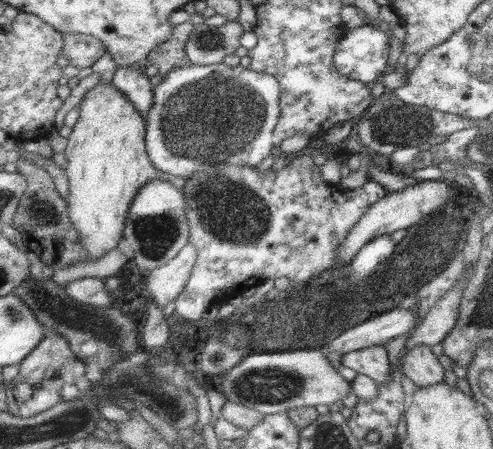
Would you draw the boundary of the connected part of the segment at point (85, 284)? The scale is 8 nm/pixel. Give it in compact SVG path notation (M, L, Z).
M78 278L64 285L64 289L74 300L85 306L112 307L115 299L114 295L106 290L104 280L98 278Z

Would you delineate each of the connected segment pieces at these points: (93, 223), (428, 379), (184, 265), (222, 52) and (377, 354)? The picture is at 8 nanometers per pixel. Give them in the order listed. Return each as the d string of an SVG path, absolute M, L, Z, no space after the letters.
M98 83L93 86L80 101L79 118L68 136L65 154L68 160L66 169L69 180L68 214L72 226L78 232L78 238L89 254L89 260L98 260L101 256L116 249L124 238L124 228L128 210L140 187L154 179L169 180L177 188L183 189L187 183L185 177L172 176L153 167L146 150L145 116L133 105L133 102L119 89L110 83Z
M428 346L408 350L401 361L403 373L418 387L432 386L444 380L445 369Z
M186 244L165 266L147 272L146 288L150 298L164 308L183 291L196 265L198 252L194 244Z
M238 20L212 27L207 23L195 24L185 44L187 59L194 64L222 63L224 56L234 54L240 47L240 35L244 32Z
M384 345L368 346L361 350L344 353L341 364L352 368L357 374L365 374L378 384L391 379L391 364Z

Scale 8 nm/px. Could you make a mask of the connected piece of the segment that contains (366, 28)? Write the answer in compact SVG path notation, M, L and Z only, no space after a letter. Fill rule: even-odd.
M364 24L360 27L348 29L344 36L336 43L336 52L333 63L342 76L352 78L356 81L371 86L388 71L386 64L390 47L388 44L388 33L374 24Z

